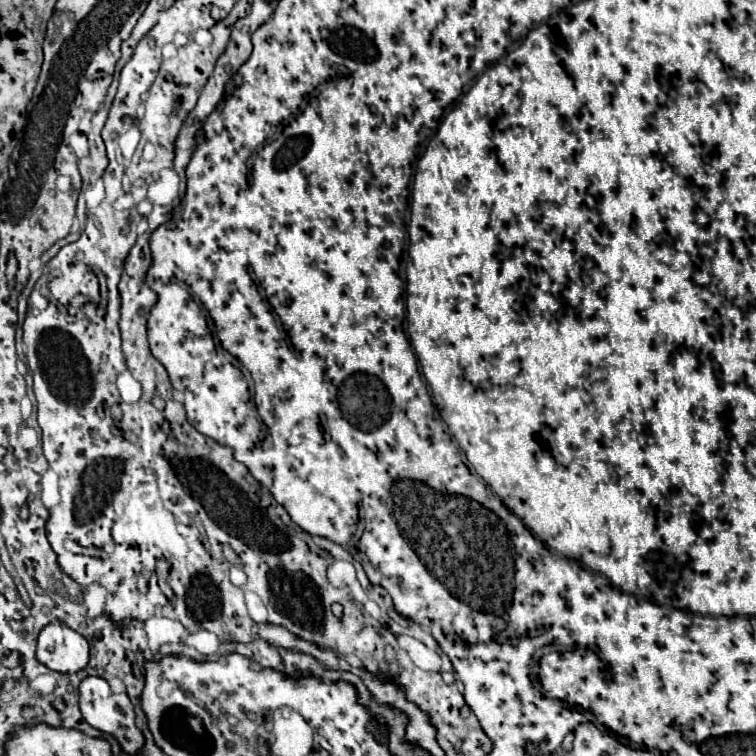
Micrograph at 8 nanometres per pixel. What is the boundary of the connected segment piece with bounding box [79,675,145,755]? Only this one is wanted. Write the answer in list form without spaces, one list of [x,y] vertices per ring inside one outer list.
[[[89,675],[81,681],[81,685],[79,685],[79,707],[81,707],[81,713],[89,725],[93,725],[99,731],[107,731],[109,735],[113,735],[121,743],[123,751],[127,751],[129,755],[135,755],[143,747],[145,739],[143,739],[143,733],[135,725],[135,711],[133,711],[133,705],[129,701],[127,693],[119,693],[119,695],[113,693],[105,679]]]

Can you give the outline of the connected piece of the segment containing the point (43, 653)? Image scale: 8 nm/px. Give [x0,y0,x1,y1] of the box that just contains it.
[37,621,89,673]

